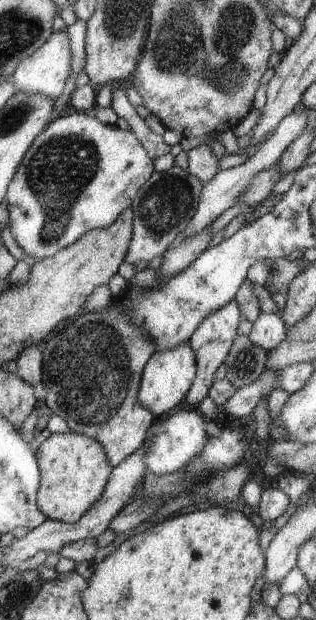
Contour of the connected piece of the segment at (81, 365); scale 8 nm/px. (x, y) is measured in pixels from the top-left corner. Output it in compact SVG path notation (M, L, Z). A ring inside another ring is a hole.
M115 303L104 309L104 312L88 311L84 316L65 324L60 332L56 332L56 336L49 336L41 348L43 386L47 390L44 402L54 414L64 418L70 431L100 441L112 468L143 446L157 419L151 409L140 404L138 395L144 367L156 352L156 343L143 328L128 321L124 312L126 310Z

